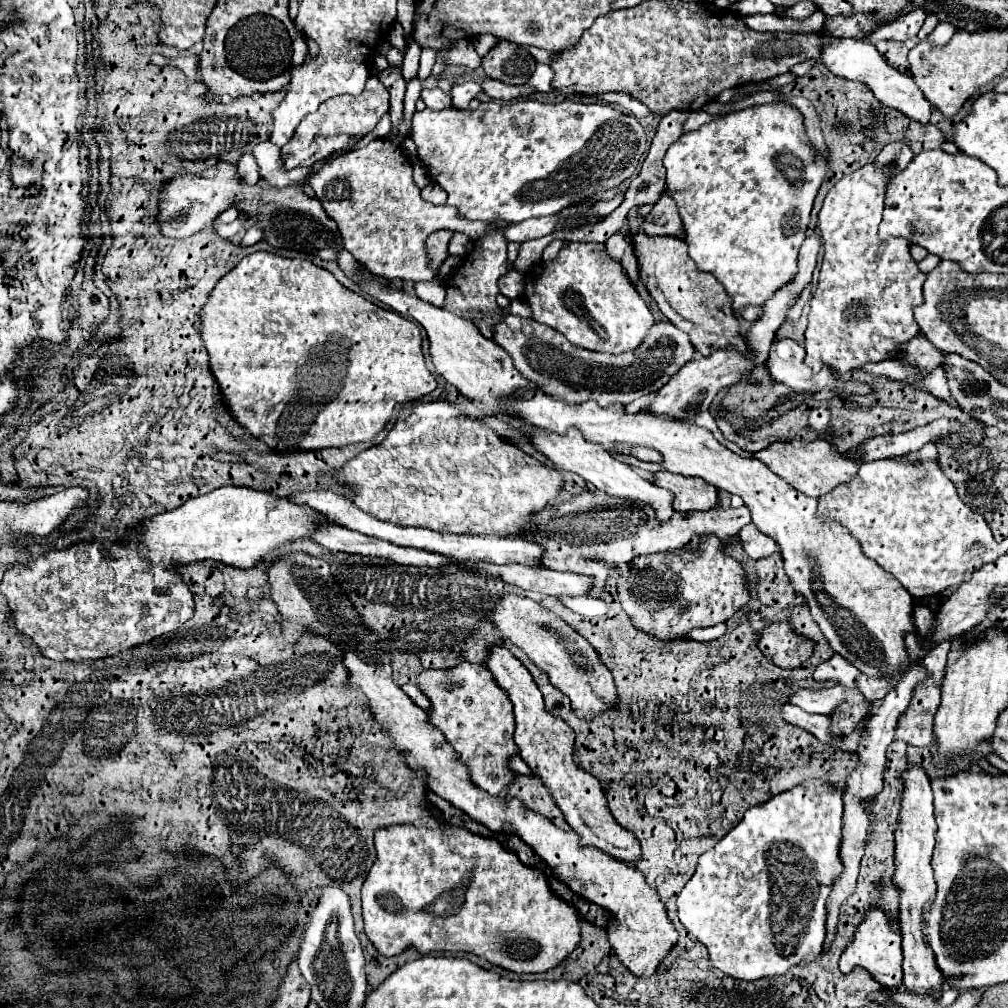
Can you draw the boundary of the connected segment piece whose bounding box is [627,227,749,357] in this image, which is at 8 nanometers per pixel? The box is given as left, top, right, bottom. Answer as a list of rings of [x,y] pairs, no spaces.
[[[639,227],[637,231],[627,231],[627,239],[633,243],[635,255],[639,259],[639,267],[641,273],[647,277],[647,291],[651,293],[651,297],[655,299],[657,307],[661,309],[661,313],[681,331],[685,331],[695,347],[697,353],[701,353],[703,357],[709,357],[713,351],[719,349],[727,349],[733,347],[735,351],[739,351],[741,355],[749,355],[747,349],[747,341],[741,335],[741,327],[737,321],[737,315],[733,315],[731,303],[729,303],[729,295],[725,295],[721,283],[717,283],[717,279],[713,279],[713,275],[703,273],[697,269],[697,265],[689,259],[687,255],[687,243],[677,239],[677,237],[651,237],[643,231],[643,227]]]

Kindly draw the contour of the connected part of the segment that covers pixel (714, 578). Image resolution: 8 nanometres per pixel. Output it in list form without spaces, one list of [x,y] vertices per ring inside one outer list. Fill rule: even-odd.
[[[699,535],[685,547],[697,549],[699,557],[685,563],[677,559],[677,555],[639,555],[633,557],[629,565],[631,577],[621,577],[617,581],[621,607],[631,623],[667,643],[685,639],[691,629],[713,627],[721,621],[729,621],[747,605],[751,595],[743,563],[723,551],[723,541],[717,539],[717,535]]]

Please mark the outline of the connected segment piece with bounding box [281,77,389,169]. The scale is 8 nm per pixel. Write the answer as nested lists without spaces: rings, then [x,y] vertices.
[[[369,77],[365,91],[357,97],[353,95],[339,95],[333,99],[327,99],[319,105],[315,113],[309,113],[299,125],[293,135],[293,139],[281,147],[281,157],[285,163],[285,169],[295,167],[311,167],[313,163],[327,159],[329,155],[343,151],[347,147],[353,147],[361,137],[371,133],[379,119],[389,111],[389,91],[381,81],[375,77]]]

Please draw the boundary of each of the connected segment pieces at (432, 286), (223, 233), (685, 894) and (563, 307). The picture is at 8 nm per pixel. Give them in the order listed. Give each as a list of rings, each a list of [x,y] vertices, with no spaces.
[[[433,279],[428,282],[415,283],[415,293],[423,301],[431,303],[431,305],[439,305],[443,307],[443,299],[446,296],[445,285],[441,281]]]
[[[241,215],[239,219],[235,219],[235,221],[229,223],[229,225],[217,221],[217,223],[215,223],[215,233],[217,233],[217,237],[221,237],[221,239],[229,239],[229,237],[233,237],[233,235],[243,227],[243,223],[245,223],[245,215]]]
[[[809,779],[807,783],[801,783],[785,793],[779,793],[771,797],[769,801],[751,807],[745,817],[741,819],[739,825],[735,825],[713,849],[705,851],[699,857],[697,871],[693,877],[687,881],[683,891],[677,897],[677,909],[679,909],[679,921],[685,925],[689,933],[697,937],[699,943],[703,943],[709,951],[709,959],[715,969],[723,971],[725,975],[739,979],[739,981],[757,981],[761,977],[775,977],[787,973],[791,967],[805,967],[813,963],[821,949],[823,949],[823,939],[825,939],[825,919],[827,919],[827,909],[825,901],[831,893],[831,885],[835,877],[841,873],[841,863],[839,863],[839,843],[841,843],[841,815],[843,815],[843,801],[841,801],[841,787],[835,787],[833,783],[825,779]]]
[[[571,243],[553,261],[533,267],[527,273],[525,295],[535,321],[553,327],[573,345],[589,351],[611,355],[633,351],[655,323],[645,301],[623,275],[623,267],[605,253],[601,243]]]

